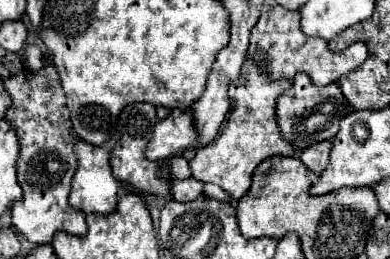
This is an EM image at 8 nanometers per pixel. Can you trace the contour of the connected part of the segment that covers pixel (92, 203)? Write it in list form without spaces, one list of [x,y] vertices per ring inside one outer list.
[[[77,142],[75,146],[77,152],[77,172],[73,176],[73,186],[71,186],[71,196],[69,196],[69,204],[75,206],[77,210],[91,214],[91,212],[99,212],[99,214],[111,214],[117,210],[117,198],[119,198],[119,190],[131,192],[133,188],[129,184],[123,184],[121,180],[117,180],[111,172],[111,164],[109,164],[109,156],[111,156],[111,146],[103,144],[103,146],[91,146],[87,142]]]

